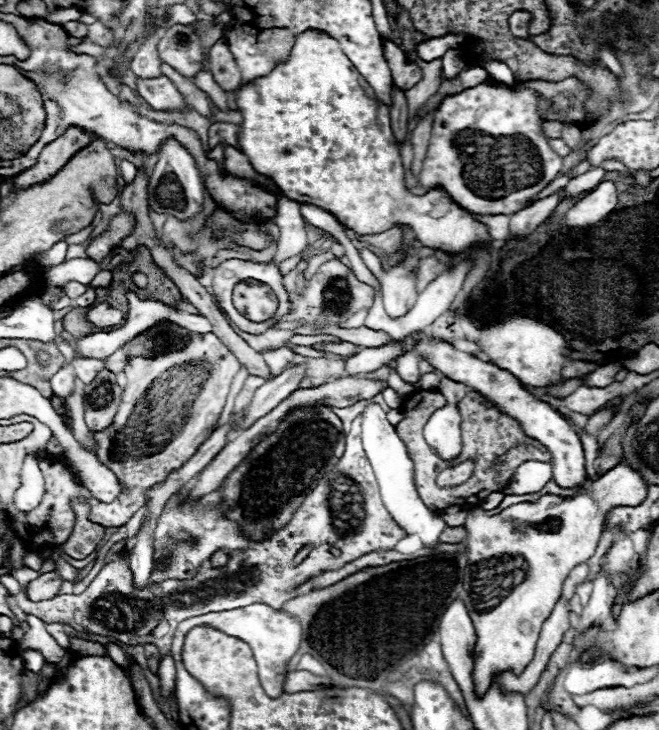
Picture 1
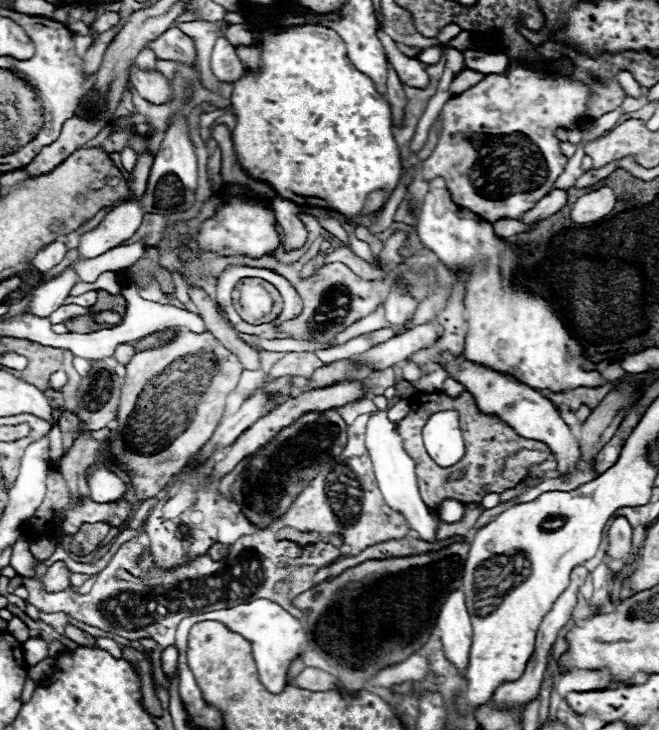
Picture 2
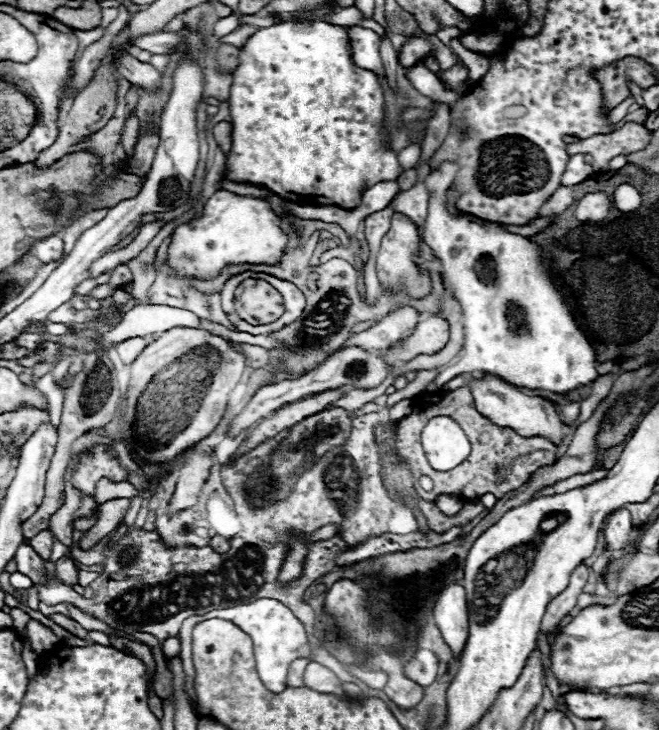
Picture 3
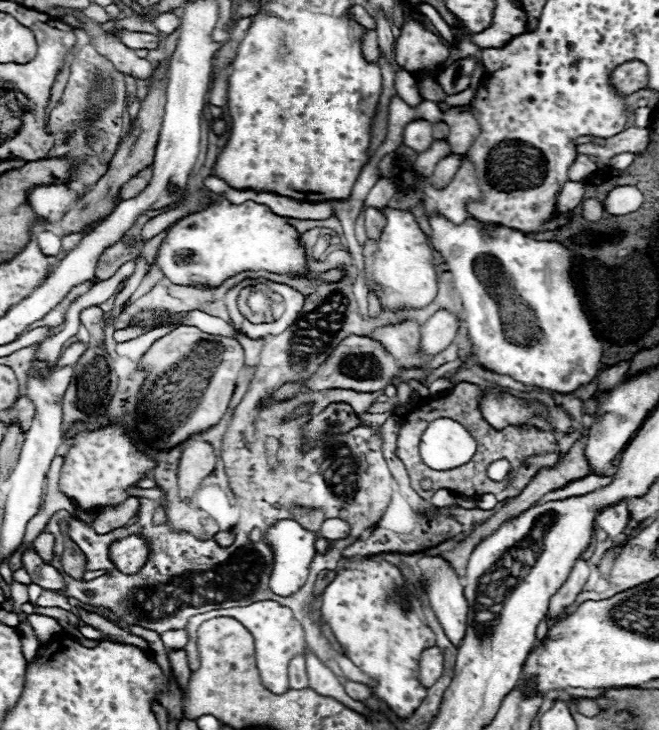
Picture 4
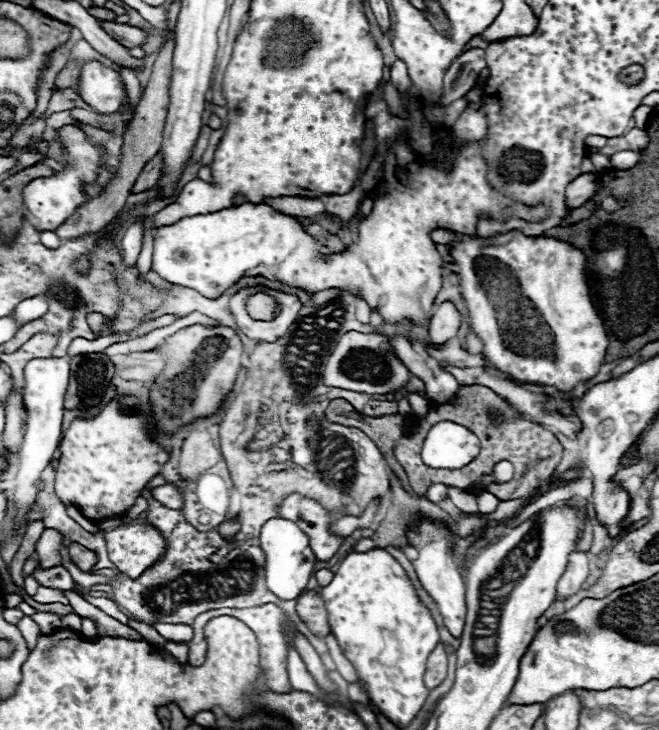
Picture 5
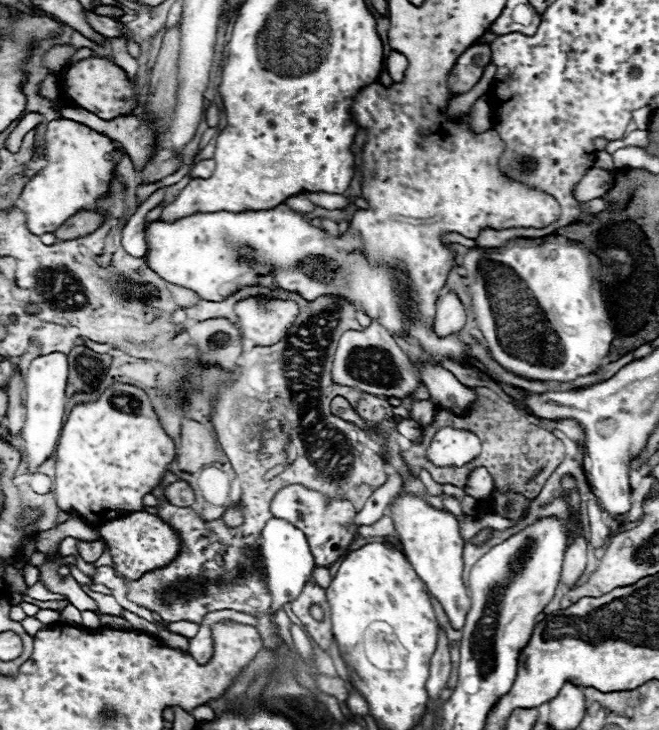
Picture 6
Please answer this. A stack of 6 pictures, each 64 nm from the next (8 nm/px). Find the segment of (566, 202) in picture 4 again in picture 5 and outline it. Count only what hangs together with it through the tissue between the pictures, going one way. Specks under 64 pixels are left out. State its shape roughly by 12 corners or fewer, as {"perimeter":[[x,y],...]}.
{"perimeter":[[598,172],[582,174],[566,188],[566,202],[578,208],[600,188]]}

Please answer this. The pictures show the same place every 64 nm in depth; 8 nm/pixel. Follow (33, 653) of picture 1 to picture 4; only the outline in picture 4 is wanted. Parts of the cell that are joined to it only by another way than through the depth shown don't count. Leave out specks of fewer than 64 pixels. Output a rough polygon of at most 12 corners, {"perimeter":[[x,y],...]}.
{"perimeter":[[30,614],[40,644],[62,632],[56,618]]}

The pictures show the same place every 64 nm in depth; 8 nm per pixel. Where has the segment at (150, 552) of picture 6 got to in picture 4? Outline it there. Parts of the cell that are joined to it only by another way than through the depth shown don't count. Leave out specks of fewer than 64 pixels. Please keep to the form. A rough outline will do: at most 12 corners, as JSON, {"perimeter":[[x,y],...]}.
{"perimeter":[[130,534],[110,544],[110,560],[124,574],[146,564],[148,542]]}

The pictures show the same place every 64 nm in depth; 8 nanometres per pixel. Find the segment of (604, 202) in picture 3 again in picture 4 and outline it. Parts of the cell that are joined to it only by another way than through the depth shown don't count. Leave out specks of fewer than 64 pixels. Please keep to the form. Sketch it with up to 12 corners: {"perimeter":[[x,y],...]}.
{"perimeter":[[598,200],[582,202],[586,220],[600,220],[604,208]]}

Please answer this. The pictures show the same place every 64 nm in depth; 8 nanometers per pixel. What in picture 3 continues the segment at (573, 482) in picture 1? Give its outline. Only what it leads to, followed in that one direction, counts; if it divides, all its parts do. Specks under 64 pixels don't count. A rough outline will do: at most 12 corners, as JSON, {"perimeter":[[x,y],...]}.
{"perimeter":[[496,376],[470,382],[476,410],[520,436],[564,438],[556,408]]}

